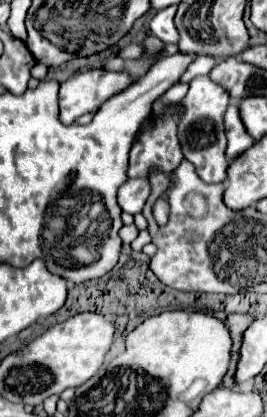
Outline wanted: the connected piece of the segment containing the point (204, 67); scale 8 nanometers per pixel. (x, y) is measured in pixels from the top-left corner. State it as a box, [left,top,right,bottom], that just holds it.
[180,56,216,82]

